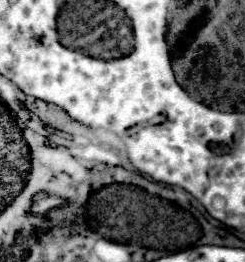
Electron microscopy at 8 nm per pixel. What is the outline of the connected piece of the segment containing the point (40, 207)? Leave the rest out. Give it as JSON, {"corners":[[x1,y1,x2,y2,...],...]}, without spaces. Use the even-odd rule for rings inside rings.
{"corners":[[40,193,40,195,34,199,32,211,38,213,38,215,42,215,42,213,48,213,50,209,54,209,54,207,58,207,58,205,62,205,62,201,58,201,58,197,50,197,50,195]]}

